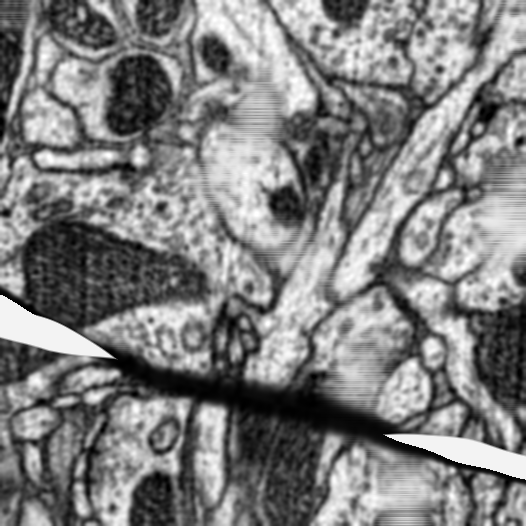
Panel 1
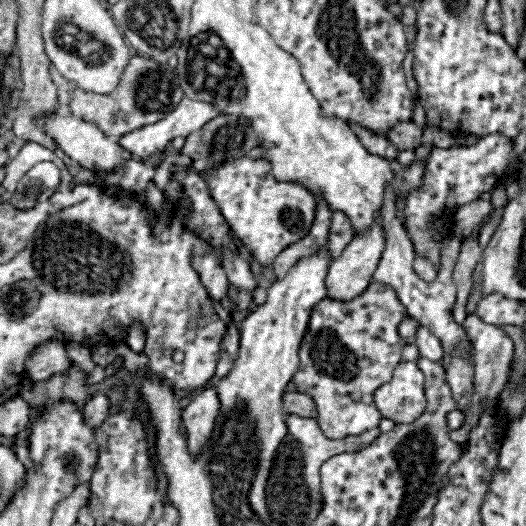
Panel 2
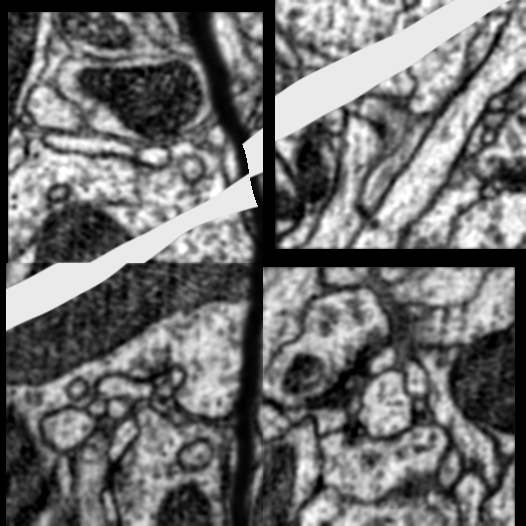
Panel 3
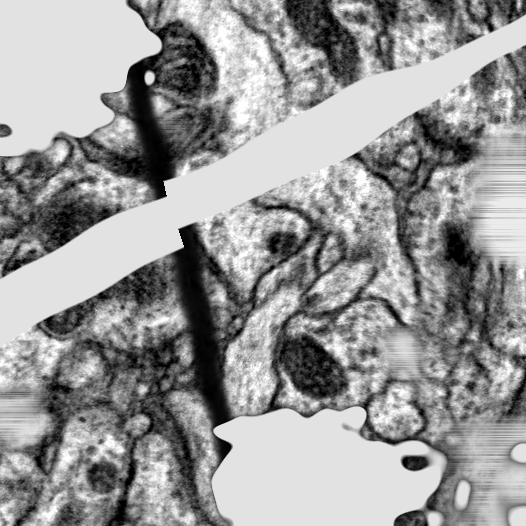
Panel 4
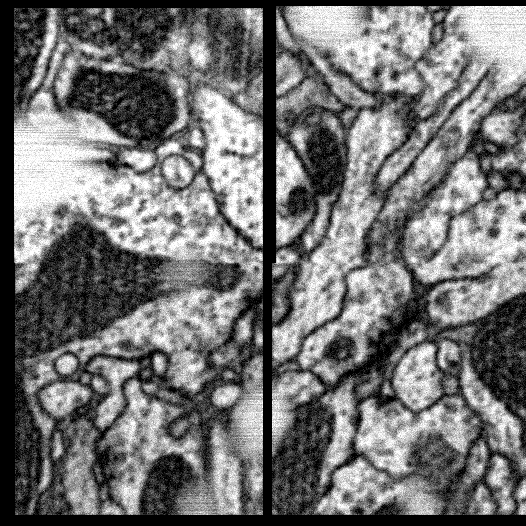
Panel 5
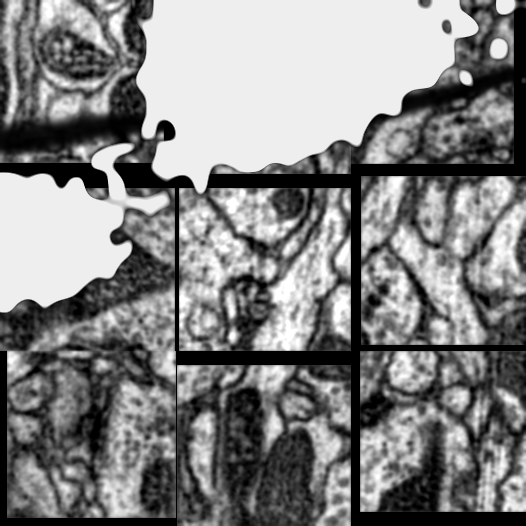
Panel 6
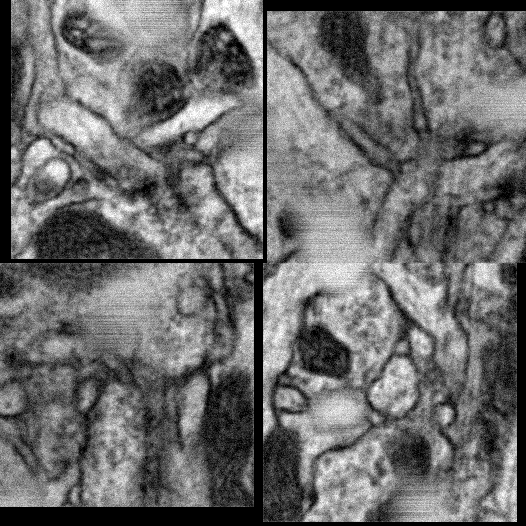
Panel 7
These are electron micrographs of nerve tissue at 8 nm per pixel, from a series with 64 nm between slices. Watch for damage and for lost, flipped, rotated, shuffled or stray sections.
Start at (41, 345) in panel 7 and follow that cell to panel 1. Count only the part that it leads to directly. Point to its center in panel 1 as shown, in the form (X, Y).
(84, 378)

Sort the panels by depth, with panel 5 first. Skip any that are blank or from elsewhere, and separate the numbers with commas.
5, 3, 1, 6, 7, 2, 4

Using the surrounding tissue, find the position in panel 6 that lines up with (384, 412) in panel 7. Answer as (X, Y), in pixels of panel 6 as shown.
(401, 392)

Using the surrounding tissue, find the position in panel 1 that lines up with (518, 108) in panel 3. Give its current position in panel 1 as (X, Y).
(511, 97)

